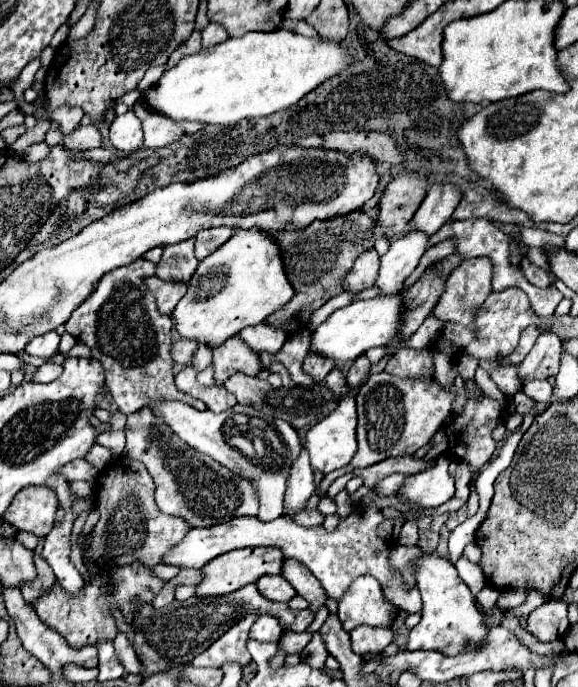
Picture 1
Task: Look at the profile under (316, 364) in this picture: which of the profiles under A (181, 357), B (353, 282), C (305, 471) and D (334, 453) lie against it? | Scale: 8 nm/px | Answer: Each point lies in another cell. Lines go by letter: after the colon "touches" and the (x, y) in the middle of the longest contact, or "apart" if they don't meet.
A: apart
B: apart
C: apart
D: apart

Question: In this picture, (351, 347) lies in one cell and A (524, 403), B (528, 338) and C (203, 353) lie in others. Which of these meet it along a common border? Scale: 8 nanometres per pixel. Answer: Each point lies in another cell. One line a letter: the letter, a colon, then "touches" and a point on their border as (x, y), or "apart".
A: apart
B: apart
C: apart

